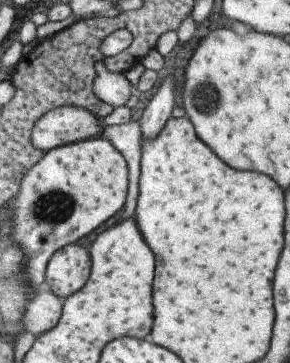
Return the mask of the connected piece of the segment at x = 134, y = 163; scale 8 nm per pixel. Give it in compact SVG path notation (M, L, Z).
M135 121L127 124L106 126L101 136L107 139L125 159L128 183L126 188L126 199L121 210L121 219L134 216L135 201L138 193L138 176L140 161L140 130Z

